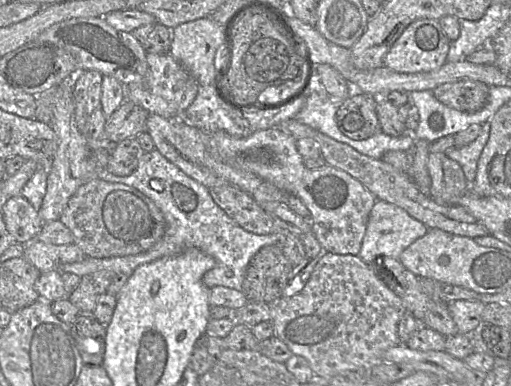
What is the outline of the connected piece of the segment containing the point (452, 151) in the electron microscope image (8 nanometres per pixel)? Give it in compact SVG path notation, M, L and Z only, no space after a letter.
M487 121L482 124L480 134L473 142L461 147L453 146L445 151L450 159L459 163L469 184L475 179L478 160L487 143L489 133L490 121Z

